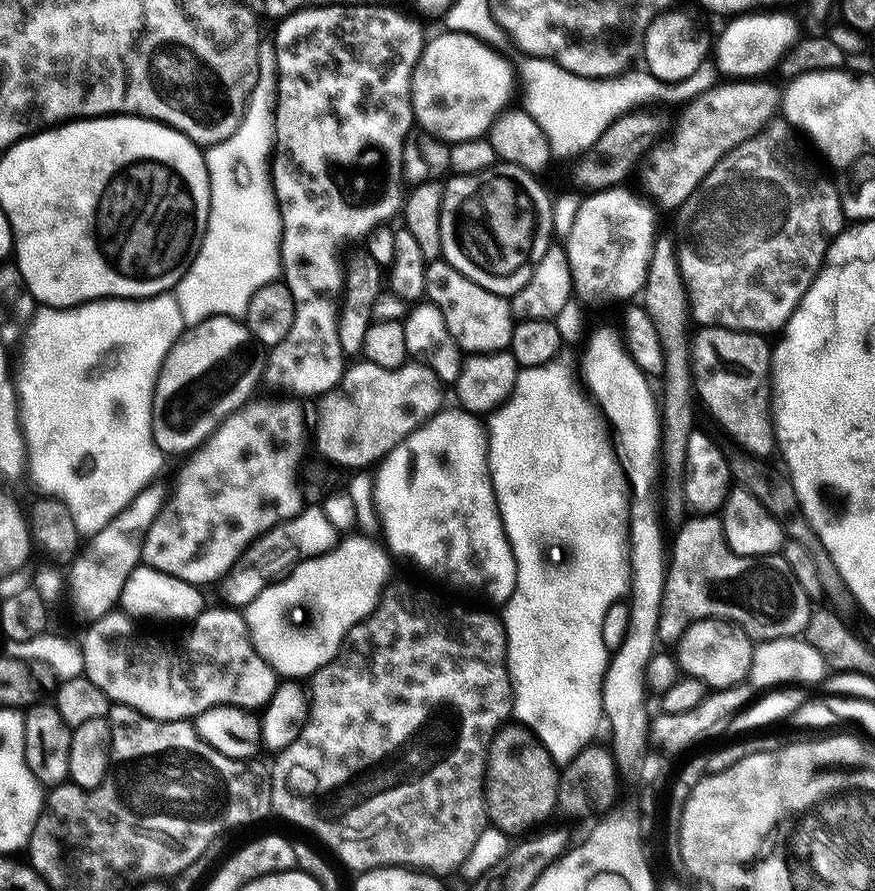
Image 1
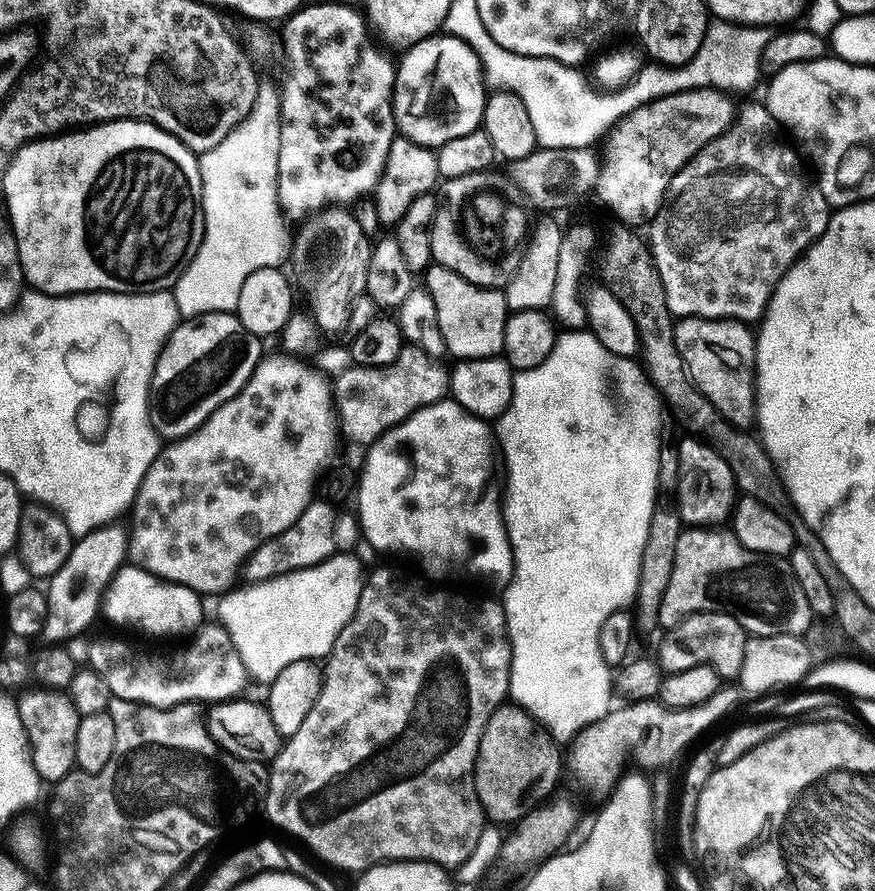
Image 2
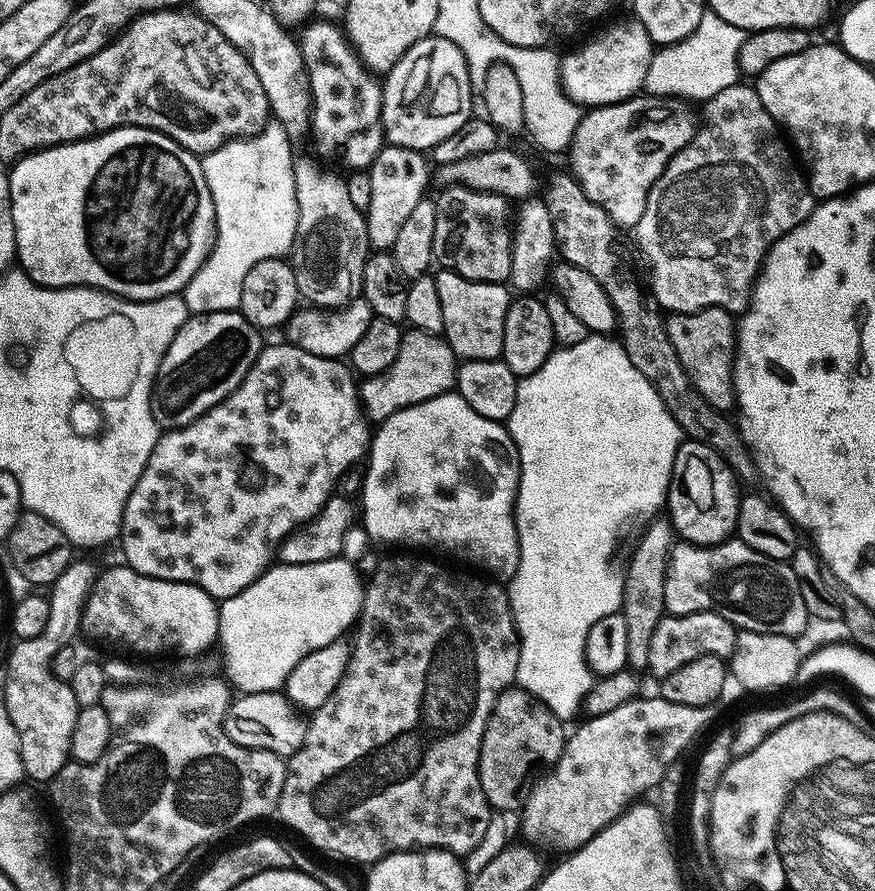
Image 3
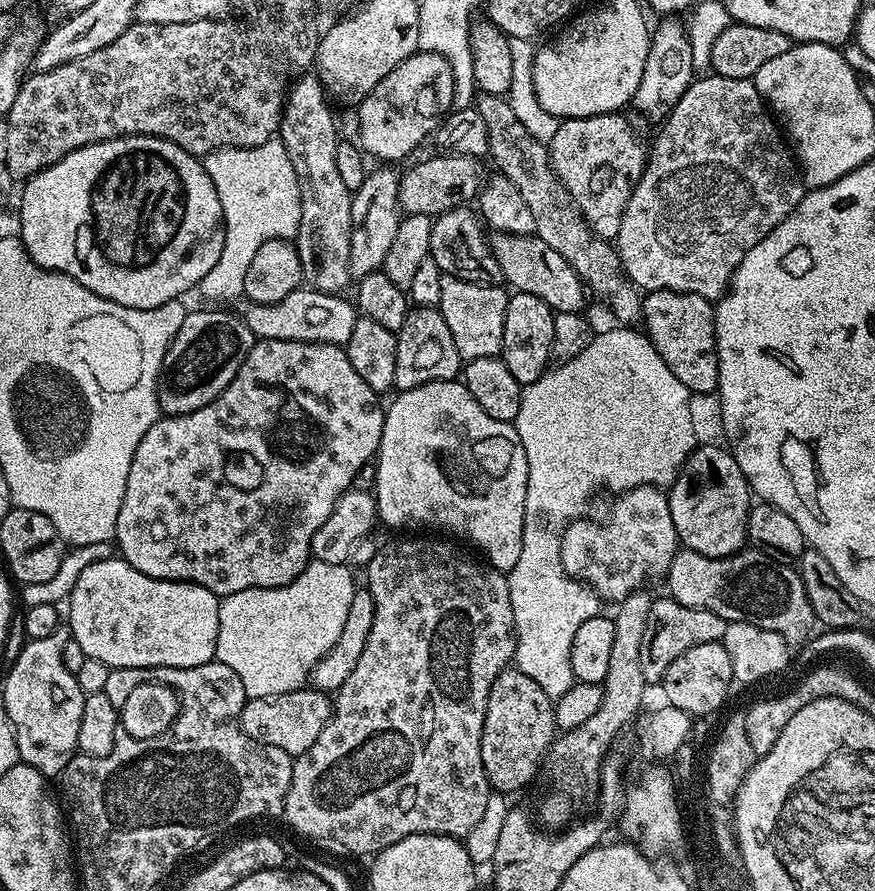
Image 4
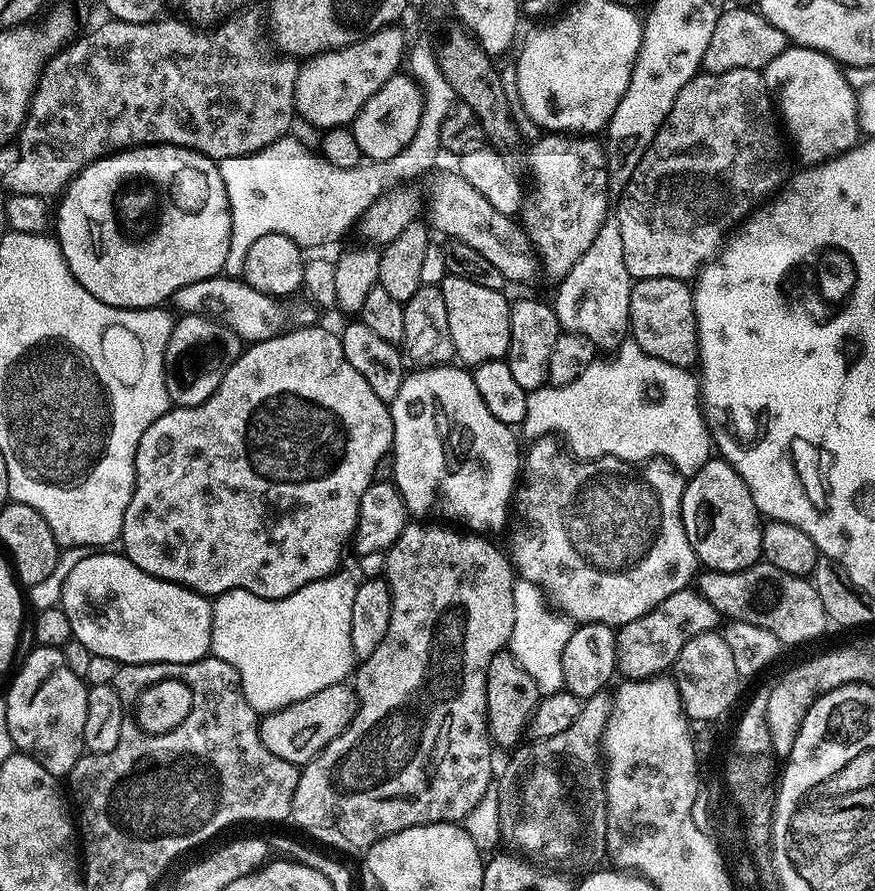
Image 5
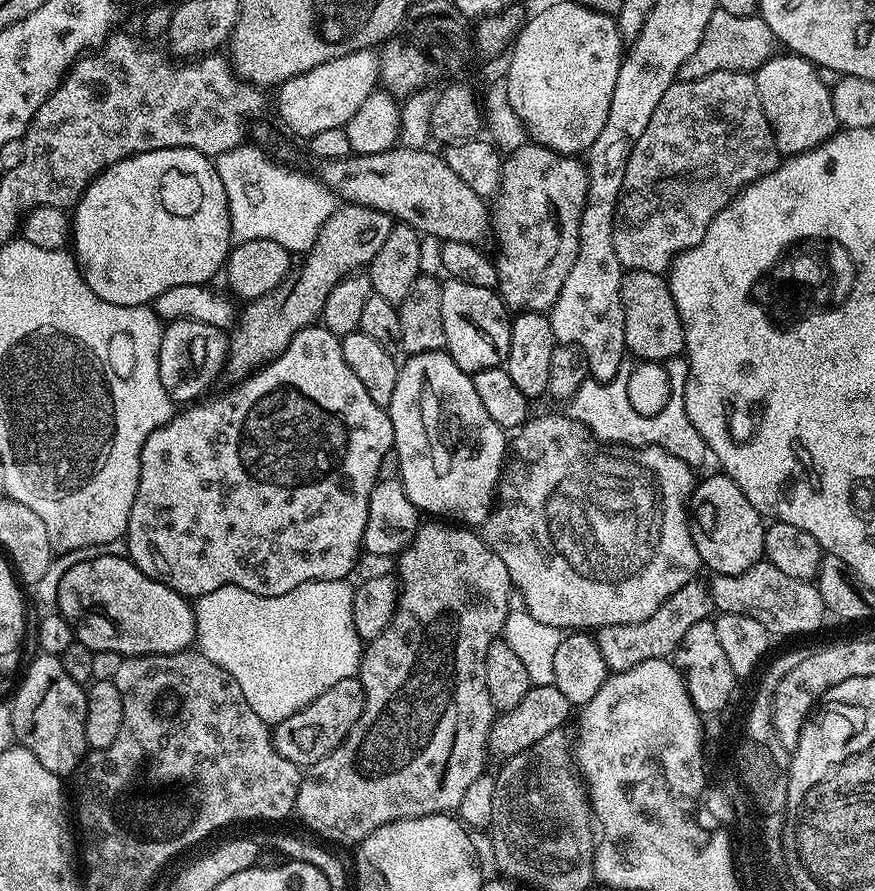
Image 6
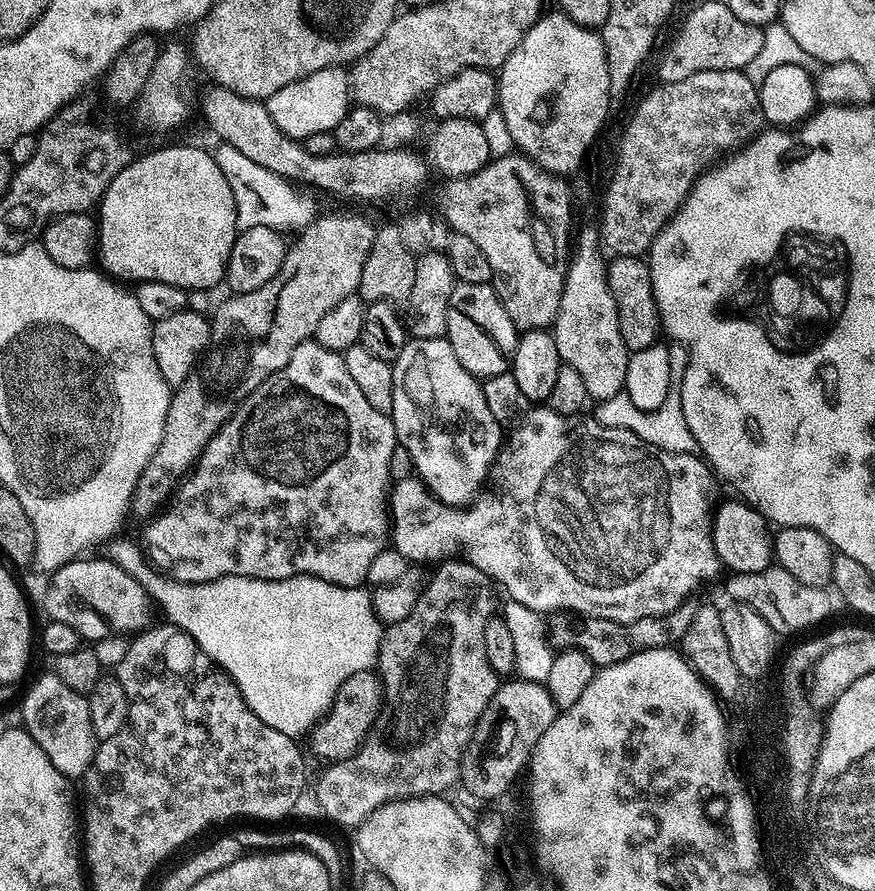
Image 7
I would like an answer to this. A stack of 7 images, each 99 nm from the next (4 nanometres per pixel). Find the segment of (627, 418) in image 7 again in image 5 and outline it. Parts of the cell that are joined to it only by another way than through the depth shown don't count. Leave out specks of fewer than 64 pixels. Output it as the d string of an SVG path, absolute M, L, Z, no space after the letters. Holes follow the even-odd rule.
M631 338L625 339L609 356L612 356L609 360L603 360L603 358L593 360L592 364L586 366L586 370L582 370L582 374L578 374L578 378L574 378L569 384L554 384L537 388L535 392L529 392L528 401L526 402L526 418L522 425L522 431L530 436L529 438L548 438L551 436L559 438L558 436L561 436L568 443L569 449L567 448L567 451L580 462L600 460L603 456L613 456L623 460L629 466L640 466L649 460L659 458L667 461L681 474L697 472L714 452L712 434L709 432L708 422L704 418L699 379L687 368L670 366L670 362L662 362L662 358L654 358L650 354L646 354L646 350L639 348L635 340Z

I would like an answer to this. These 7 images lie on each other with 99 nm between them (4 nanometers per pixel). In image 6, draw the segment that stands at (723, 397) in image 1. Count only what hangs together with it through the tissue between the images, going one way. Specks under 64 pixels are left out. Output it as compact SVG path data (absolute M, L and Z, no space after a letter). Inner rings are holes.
M628 270L620 281L624 307L625 349L640 362L672 362L684 352L684 323L674 306L667 279L659 272Z

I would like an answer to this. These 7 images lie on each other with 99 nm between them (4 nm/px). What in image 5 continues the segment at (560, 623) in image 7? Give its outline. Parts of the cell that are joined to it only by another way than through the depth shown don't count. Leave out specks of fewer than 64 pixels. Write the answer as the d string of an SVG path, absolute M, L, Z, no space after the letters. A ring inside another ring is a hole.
M697 591L670 594L670 598L654 610L642 614L642 618L619 625L616 632L616 667L619 675L629 680L651 680L667 673L690 638L717 631L721 620L720 612L714 610L714 606L710 606L710 602L706 602Z

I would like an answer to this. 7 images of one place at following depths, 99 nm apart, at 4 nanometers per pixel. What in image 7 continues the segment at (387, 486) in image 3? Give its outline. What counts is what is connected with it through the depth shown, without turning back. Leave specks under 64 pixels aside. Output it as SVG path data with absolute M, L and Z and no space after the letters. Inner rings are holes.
M444 336L426 338L425 340L409 339L402 354L398 354L398 358L392 364L392 373L394 374L394 402L390 413L392 425L396 431L399 447L405 448L410 454L415 475L428 488L429 492L443 504L449 504L451 508L463 508L471 505L481 489L485 487L488 474L492 470L492 464L496 461L502 447L502 429L498 422L494 422L494 414L490 414L490 410L486 406L483 383L477 377L472 376L470 370L466 370L466 366L462 366L462 362L458 362L458 354L454 354L454 346L450 346L450 342Z

